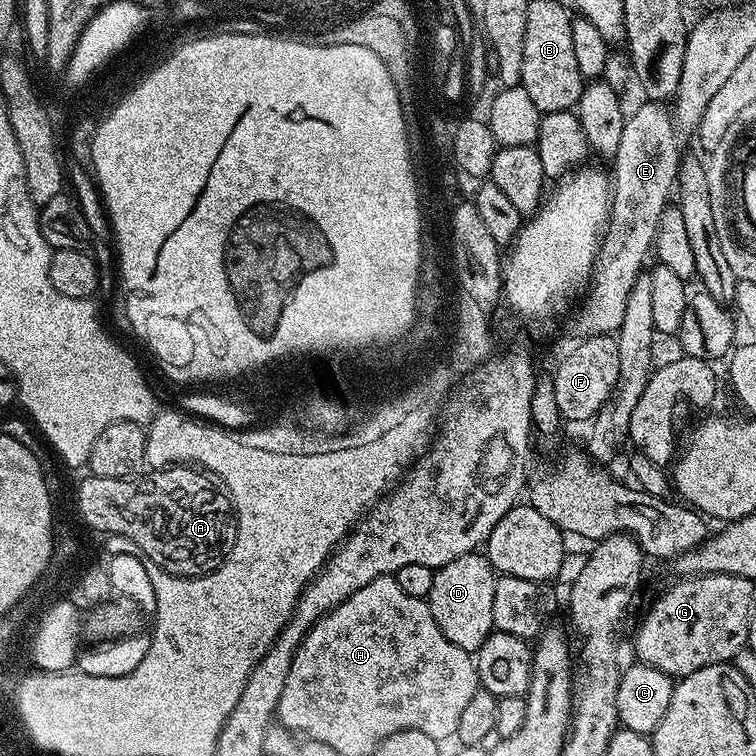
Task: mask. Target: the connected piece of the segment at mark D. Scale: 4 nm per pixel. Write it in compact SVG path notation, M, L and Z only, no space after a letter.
M479 551L462 554L462 558L454 558L454 562L446 562L446 566L435 569L434 586L430 586L426 599L430 614L434 614L434 622L438 622L438 630L442 630L454 646L462 646L462 650L475 654L493 632L497 575L487 555Z

